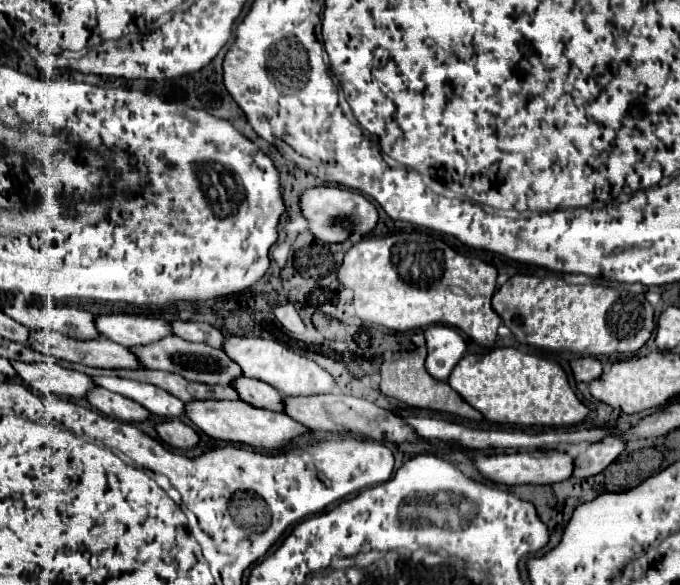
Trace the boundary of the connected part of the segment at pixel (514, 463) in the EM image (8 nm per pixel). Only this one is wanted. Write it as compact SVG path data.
M536 450L536 452L516 452L500 456L474 456L476 468L490 480L498 484L554 484L572 476L574 456L564 450Z

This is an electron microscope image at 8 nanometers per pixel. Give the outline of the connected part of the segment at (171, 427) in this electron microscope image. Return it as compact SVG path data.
M180 418L176 420L166 420L166 422L160 422L154 426L154 430L158 432L158 436L174 446L174 448L182 448L182 450L190 450L198 444L198 434L194 428L190 428L188 424L184 424Z

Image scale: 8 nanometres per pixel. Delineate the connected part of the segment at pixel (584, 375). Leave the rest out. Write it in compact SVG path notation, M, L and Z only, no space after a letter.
M580 356L570 362L576 382L592 382L602 374L602 362L592 356Z

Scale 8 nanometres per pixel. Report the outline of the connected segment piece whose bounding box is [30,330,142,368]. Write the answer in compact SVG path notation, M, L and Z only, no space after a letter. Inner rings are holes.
M30 330L30 348L94 368L142 368L128 348L112 344L112 340L78 340L52 330Z

